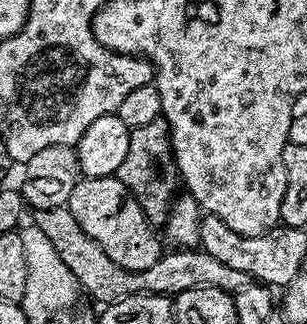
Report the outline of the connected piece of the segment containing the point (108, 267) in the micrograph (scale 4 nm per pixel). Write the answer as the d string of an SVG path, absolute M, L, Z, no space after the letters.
M69 205L35 210L32 214L32 225L40 228L44 236L52 243L52 248L64 260L68 272L76 276L79 287L86 290L101 304L118 302L133 294L164 294L173 296L180 292L188 292L188 288L220 288L221 290L236 291L251 285L251 278L237 268L228 268L216 256L208 256L208 252L201 248L174 248L163 253L152 268L144 268L144 272L132 272L128 268L120 268L120 264L112 264L112 259L104 253L104 248L96 244L76 224L76 216L72 216Z

